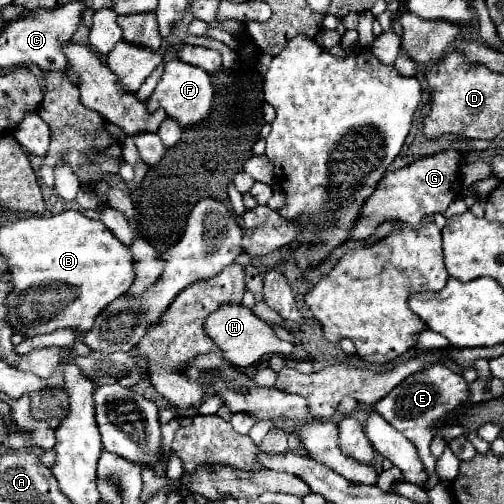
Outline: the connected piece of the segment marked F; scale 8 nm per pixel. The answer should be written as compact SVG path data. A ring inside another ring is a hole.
M173 58L165 64L165 72L163 72L157 88L149 96L147 106L149 106L149 112L155 112L157 108L163 108L169 118L175 118L181 126L187 128L187 126L197 124L203 118L207 118L211 102L213 102L211 76L205 70L199 70L197 66L183 64L183 60Z

